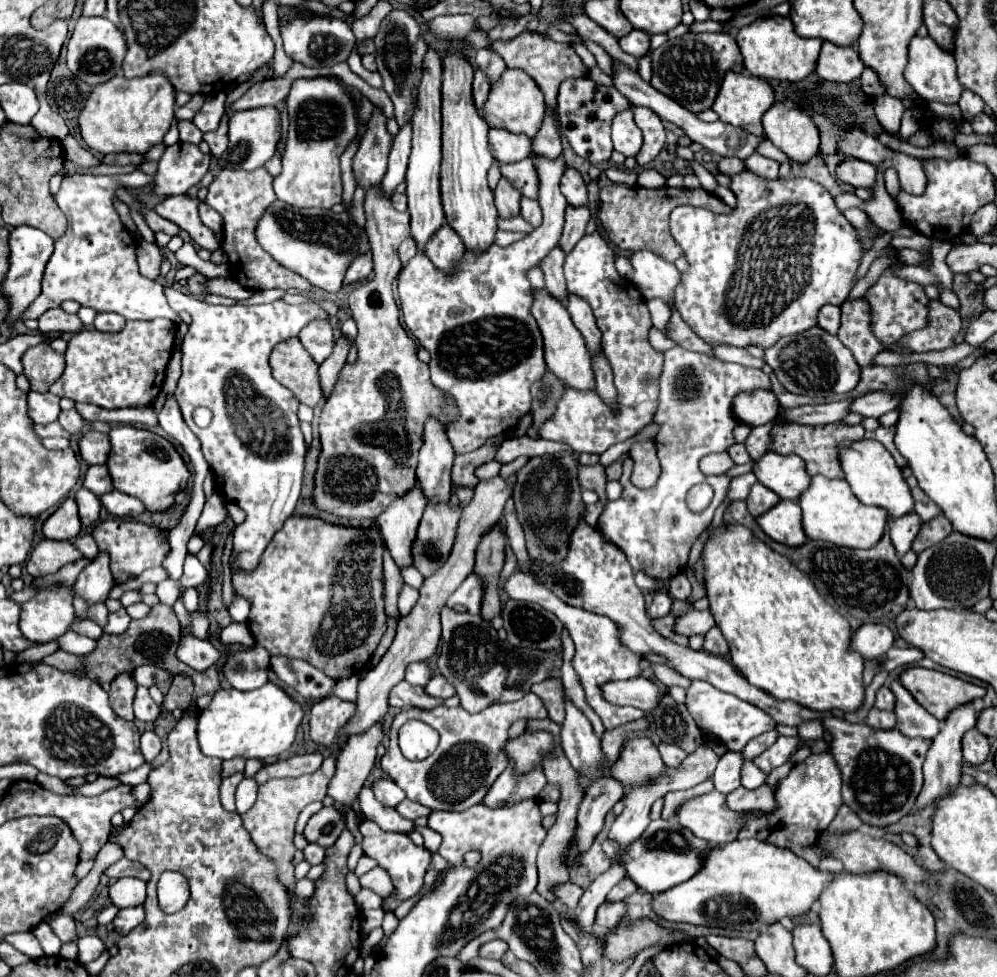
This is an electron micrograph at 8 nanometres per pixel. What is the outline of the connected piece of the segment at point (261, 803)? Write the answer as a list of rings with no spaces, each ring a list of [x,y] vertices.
[[[329,756],[323,760],[321,768],[313,774],[307,776],[299,776],[299,778],[281,778],[281,780],[269,780],[265,784],[259,786],[259,796],[257,802],[253,804],[253,808],[243,816],[243,826],[245,830],[251,834],[253,842],[257,844],[257,848],[261,848],[261,852],[269,858],[275,860],[277,870],[279,870],[279,878],[281,882],[293,890],[295,886],[295,878],[293,878],[293,870],[295,866],[291,864],[291,858],[295,854],[295,846],[293,846],[293,828],[295,828],[295,820],[299,816],[299,812],[315,802],[315,800],[323,800],[325,792],[327,792],[327,784],[333,778],[335,772],[335,758]]]

